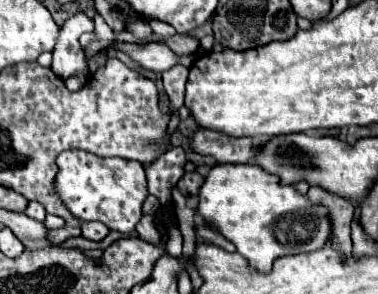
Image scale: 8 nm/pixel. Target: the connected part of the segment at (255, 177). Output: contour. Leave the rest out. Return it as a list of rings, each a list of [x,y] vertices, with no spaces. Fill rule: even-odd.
[[[216,164],[198,192],[198,214],[236,246],[252,270],[262,274],[272,270],[276,258],[314,252],[330,238],[328,210],[312,204],[294,186],[282,186],[278,176],[258,170],[256,164]]]

